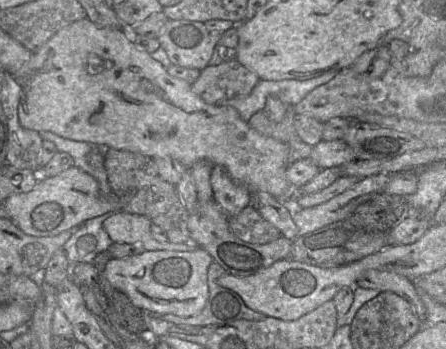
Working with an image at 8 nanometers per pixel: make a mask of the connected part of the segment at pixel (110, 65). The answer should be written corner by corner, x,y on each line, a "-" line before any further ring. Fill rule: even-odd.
89,18
77,21
57,32
37,51
32,52
28,62
22,65
17,72
17,81
21,86
21,102
19,106
19,120
23,128
37,132
51,132
69,140
81,141
138,153
151,158
170,158
182,163
207,162
219,165
234,179
243,180
260,193
290,198
299,209
305,209
305,196
296,196
294,188
288,178
288,169
291,167
291,146
261,131
260,122
252,122
248,114
241,114
229,104
210,104
200,94
196,93
193,84
171,75
167,68
150,53
142,43
142,36
131,27
104,26

